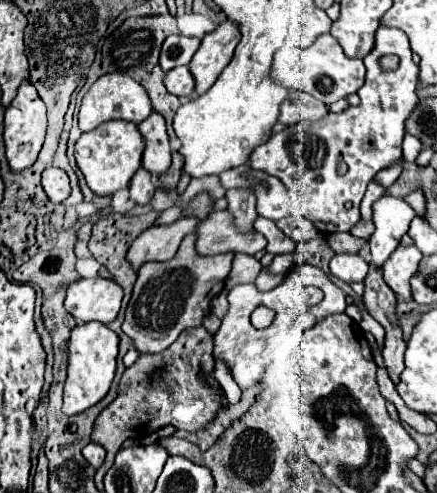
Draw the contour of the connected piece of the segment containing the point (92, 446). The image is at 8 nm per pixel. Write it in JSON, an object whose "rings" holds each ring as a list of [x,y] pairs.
{"rings":[[[89,443],[83,449],[83,457],[97,469],[103,463],[103,459],[105,459],[105,449],[101,445],[97,445],[97,443]]]}

